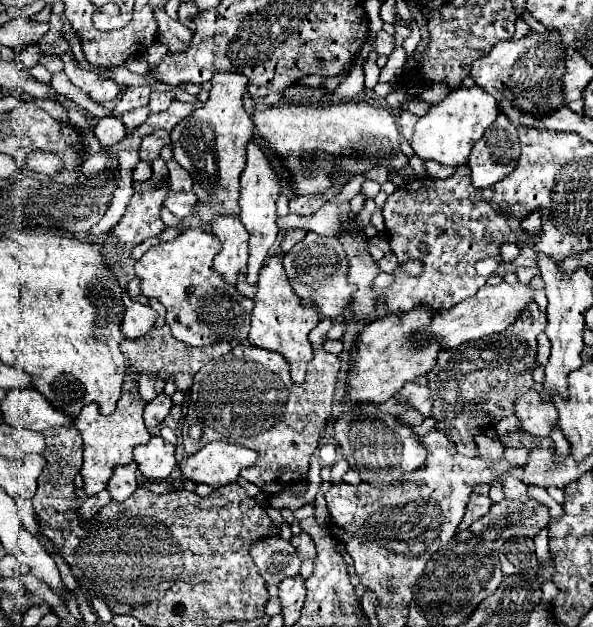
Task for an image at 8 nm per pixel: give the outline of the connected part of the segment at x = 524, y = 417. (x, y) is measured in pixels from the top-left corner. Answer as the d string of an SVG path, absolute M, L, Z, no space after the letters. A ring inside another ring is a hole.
M532 390L524 396L520 396L522 400L518 400L516 416L522 420L520 428L534 436L550 436L552 428L558 426L556 406L546 404L540 398L532 398L532 396L538 396L538 392Z

